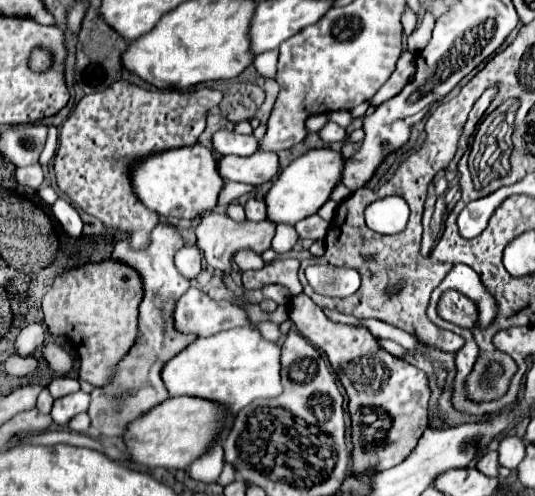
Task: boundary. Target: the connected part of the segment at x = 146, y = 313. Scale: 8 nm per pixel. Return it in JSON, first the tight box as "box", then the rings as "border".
{"box":[87,223,195,437],"border":[[[163,223],[151,231],[149,245],[145,249],[133,249],[129,243],[129,237],[119,239],[113,249],[113,257],[117,261],[123,261],[141,273],[145,297],[139,305],[139,341],[137,341],[137,345],[117,365],[117,373],[115,373],[113,381],[105,387],[93,389],[93,393],[91,393],[91,405],[87,411],[91,417],[91,425],[101,435],[107,435],[107,437],[121,437],[123,429],[129,421],[137,419],[139,415],[143,415],[151,407],[159,405],[161,401],[169,399],[169,393],[161,381],[161,367],[165,361],[175,357],[179,351],[183,351],[183,347],[187,347],[195,339],[193,335],[183,335],[183,333],[175,331],[175,327],[173,327],[171,313],[173,313],[175,301],[179,299],[179,271],[173,265],[171,233],[173,233],[173,227]]]}

